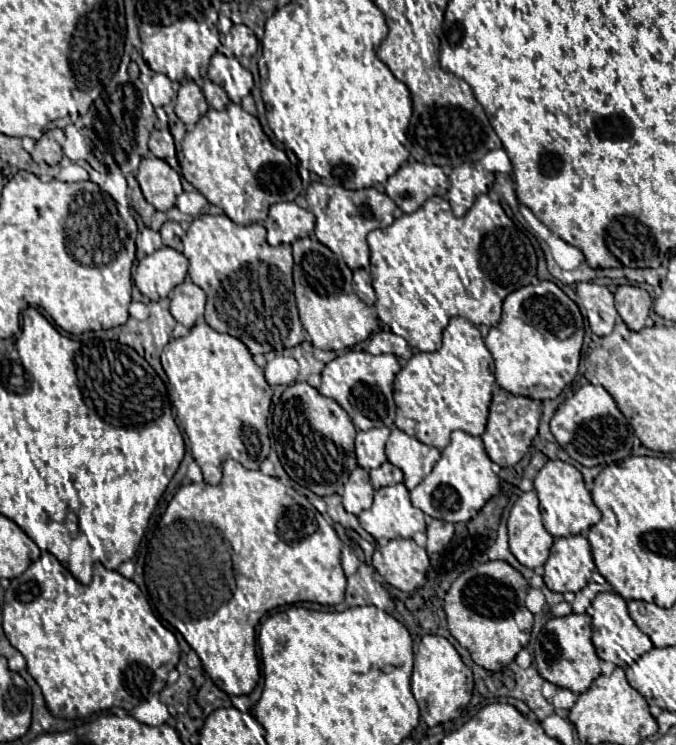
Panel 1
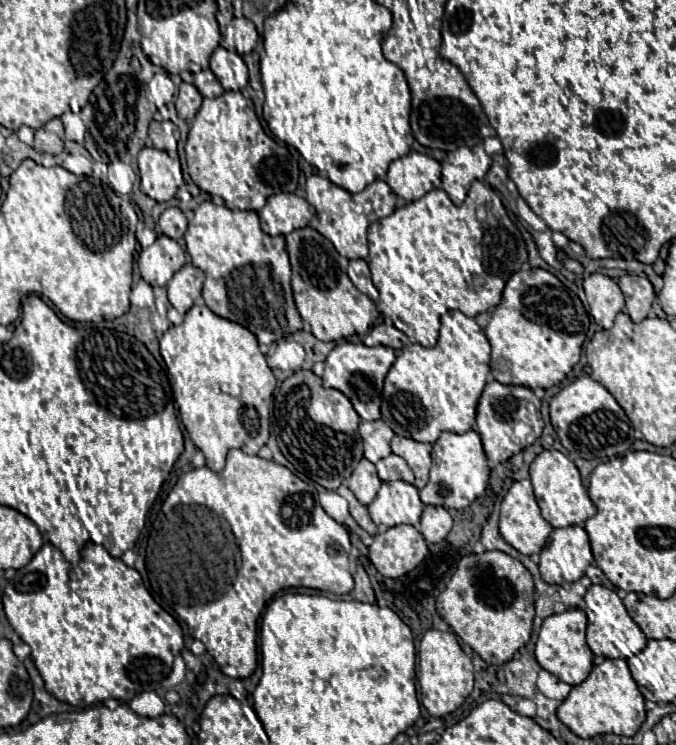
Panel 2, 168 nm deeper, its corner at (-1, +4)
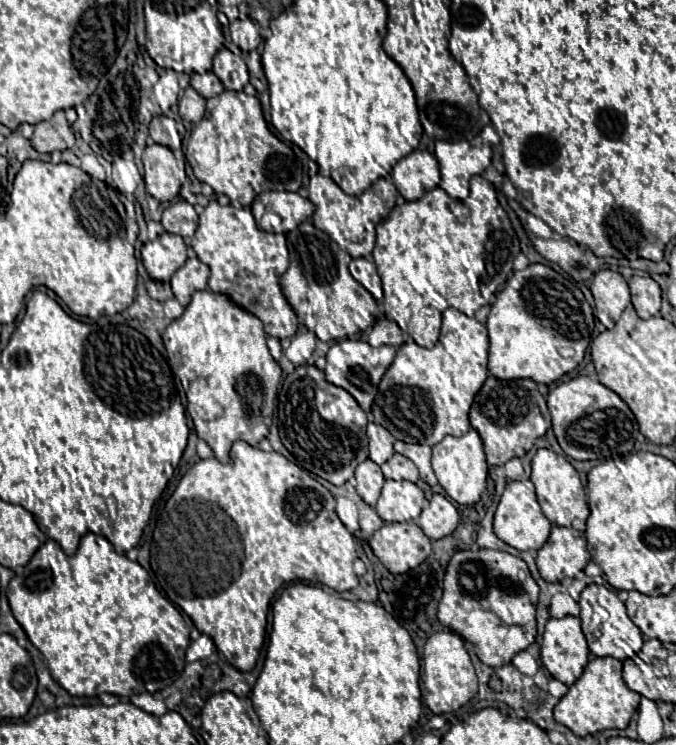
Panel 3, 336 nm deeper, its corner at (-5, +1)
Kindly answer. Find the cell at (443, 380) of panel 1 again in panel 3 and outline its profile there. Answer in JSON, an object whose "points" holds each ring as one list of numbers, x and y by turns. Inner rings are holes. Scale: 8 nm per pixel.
{"points":[[446,308,442,314,442,334,434,348,422,348,412,338,406,340,406,344,398,348,394,362,390,364,390,368,386,370,386,374,382,376,378,384,378,394,372,404,374,422,390,430,396,440,414,442,416,438,418,444,426,444,426,446,438,444,448,434,462,436,470,430,468,410,474,402,476,392,482,388,486,378,488,378,488,330,486,326,480,324,476,318,462,314,456,308]]}

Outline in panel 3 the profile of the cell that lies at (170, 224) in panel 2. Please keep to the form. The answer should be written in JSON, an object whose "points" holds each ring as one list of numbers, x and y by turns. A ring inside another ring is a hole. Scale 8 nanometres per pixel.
{"points":[[180,200,176,204,170,204,162,212,162,226,166,232,180,234,182,238,192,238,198,226,198,214,192,204,186,200]]}

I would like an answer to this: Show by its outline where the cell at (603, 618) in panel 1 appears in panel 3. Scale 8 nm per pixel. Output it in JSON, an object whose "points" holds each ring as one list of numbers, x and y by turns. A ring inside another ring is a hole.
{"points":[[590,584,580,594,580,620,582,620,582,632,586,636,588,648,594,656,612,656,612,658,632,658,642,648,644,638,640,630,634,626,634,622,626,614,624,602,618,600,616,590,608,586]]}

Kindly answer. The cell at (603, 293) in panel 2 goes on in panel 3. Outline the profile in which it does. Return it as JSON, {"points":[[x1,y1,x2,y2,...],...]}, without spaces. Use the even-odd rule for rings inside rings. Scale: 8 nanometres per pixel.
{"points":[[600,270,592,280,590,292,596,304,596,318,606,328,614,328,616,320,630,304,630,288,626,278,614,270]]}

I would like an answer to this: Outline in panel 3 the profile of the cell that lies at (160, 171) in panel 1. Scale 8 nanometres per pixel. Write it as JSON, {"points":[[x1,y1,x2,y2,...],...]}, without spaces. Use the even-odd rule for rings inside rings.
{"points":[[152,144,142,154,146,190,160,202,170,202,178,196,184,180,185,160,177,158,170,148]]}

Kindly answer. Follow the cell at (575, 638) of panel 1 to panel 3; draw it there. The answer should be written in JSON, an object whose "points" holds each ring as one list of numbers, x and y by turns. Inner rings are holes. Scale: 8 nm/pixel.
{"points":[[550,618,540,646,540,660,556,680,572,686,588,664,588,644,580,628,580,618]]}

